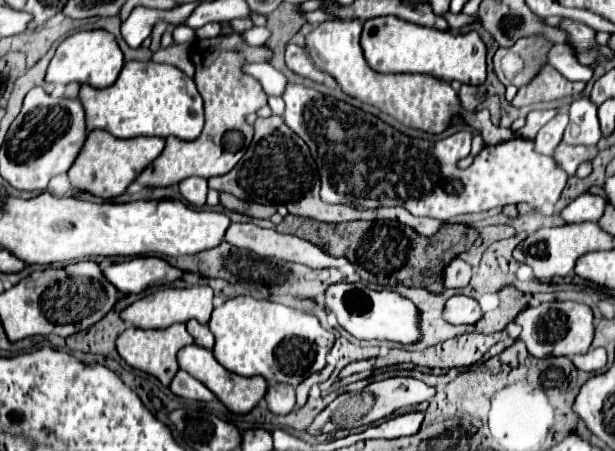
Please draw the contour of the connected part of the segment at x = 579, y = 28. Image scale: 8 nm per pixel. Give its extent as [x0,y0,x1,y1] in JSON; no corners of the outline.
[561,19,599,65]

